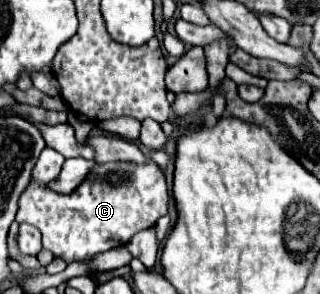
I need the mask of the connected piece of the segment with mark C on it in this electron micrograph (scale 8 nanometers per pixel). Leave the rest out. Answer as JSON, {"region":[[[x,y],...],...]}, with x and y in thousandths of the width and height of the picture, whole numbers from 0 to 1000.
{"region":[[[328,551],[328,558],[297,558],[291,585],[272,592],[266,619],[253,619],[241,646],[203,667],[116,619],[97,619],[91,639],[59,673],[53,755],[91,755],[116,769],[134,796],[134,844],[159,850],[178,878],[203,884],[209,898],[278,891],[291,871],[316,857],[391,837],[403,810],[416,810],[416,796],[484,769],[484,755],[522,728],[522,694],[528,694],[528,653],[522,653],[516,599],[484,551],[459,551],[441,565],[416,551]]]}

